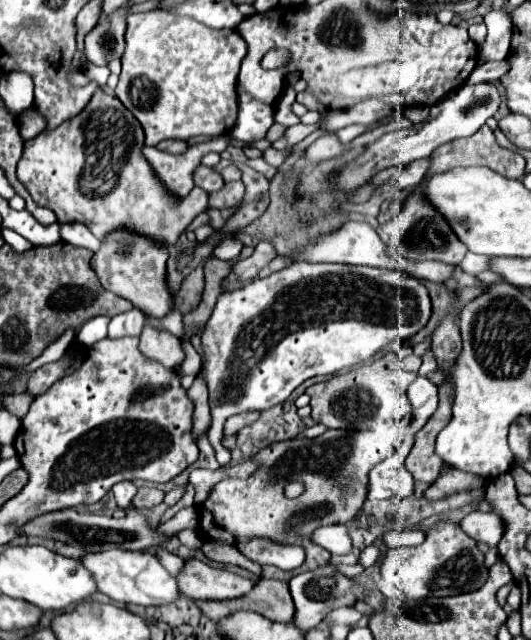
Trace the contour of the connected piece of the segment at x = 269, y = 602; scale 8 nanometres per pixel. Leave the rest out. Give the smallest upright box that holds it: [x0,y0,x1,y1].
[197,577,295,623]

